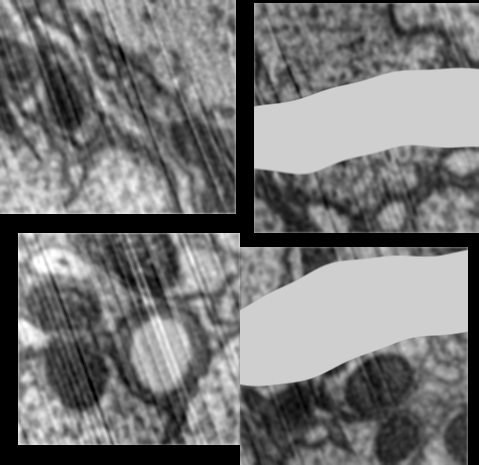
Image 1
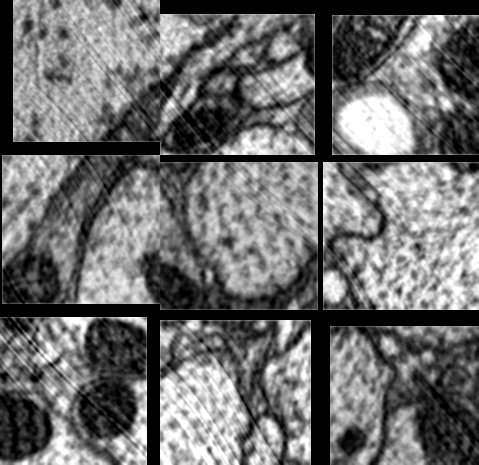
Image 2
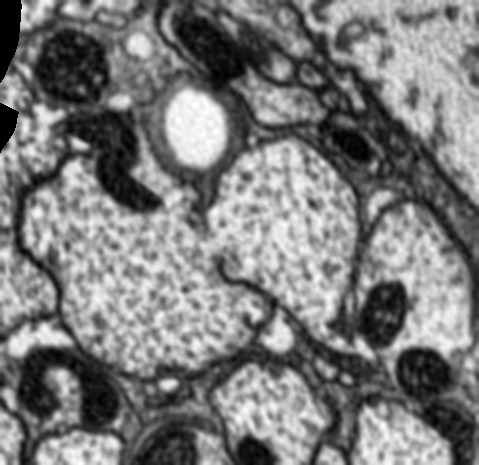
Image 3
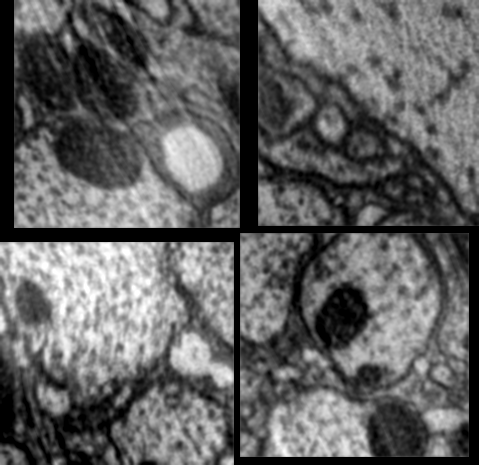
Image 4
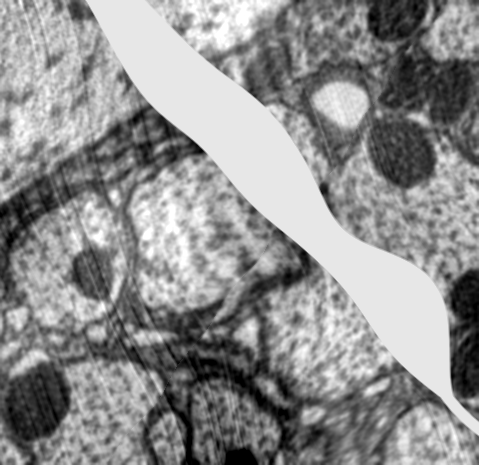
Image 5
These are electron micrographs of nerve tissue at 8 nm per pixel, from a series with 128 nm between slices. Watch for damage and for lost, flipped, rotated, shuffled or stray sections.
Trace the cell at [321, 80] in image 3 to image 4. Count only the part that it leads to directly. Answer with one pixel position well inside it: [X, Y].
[329, 122]

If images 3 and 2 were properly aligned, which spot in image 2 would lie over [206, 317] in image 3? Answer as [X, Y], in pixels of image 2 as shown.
[389, 271]

